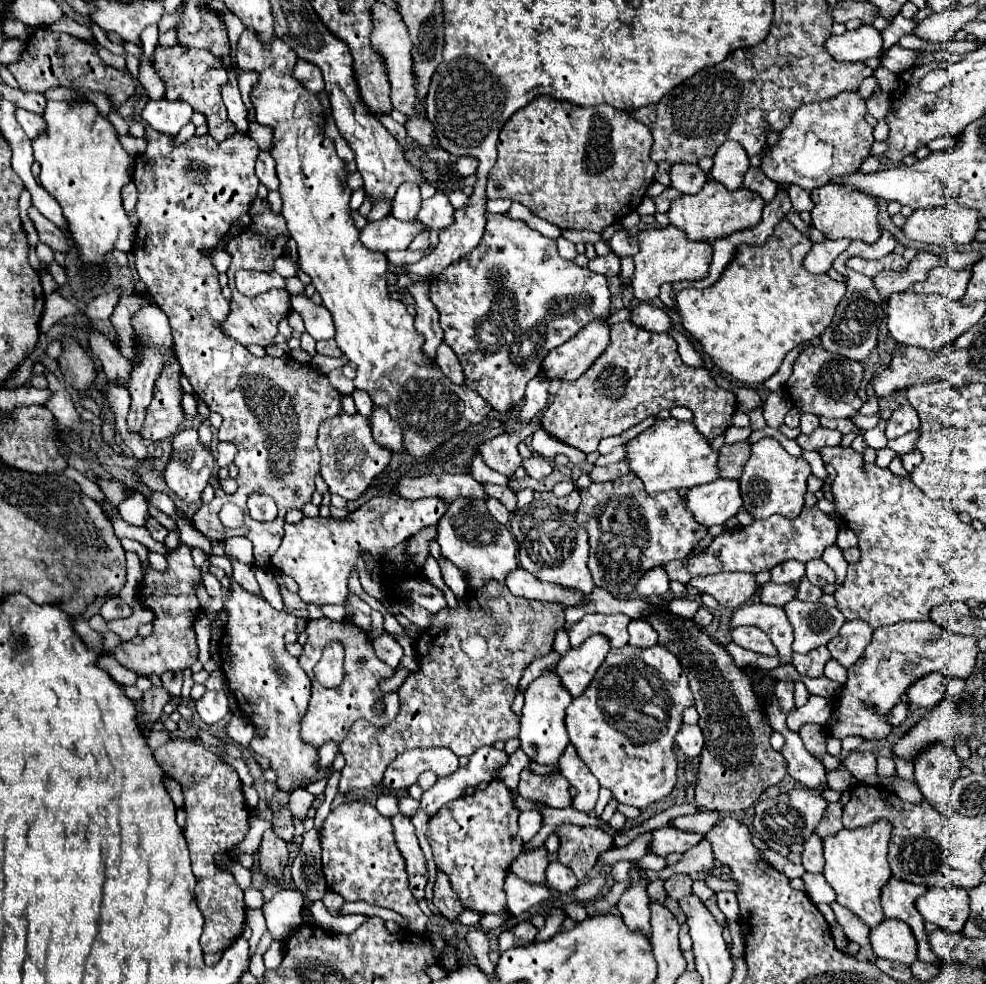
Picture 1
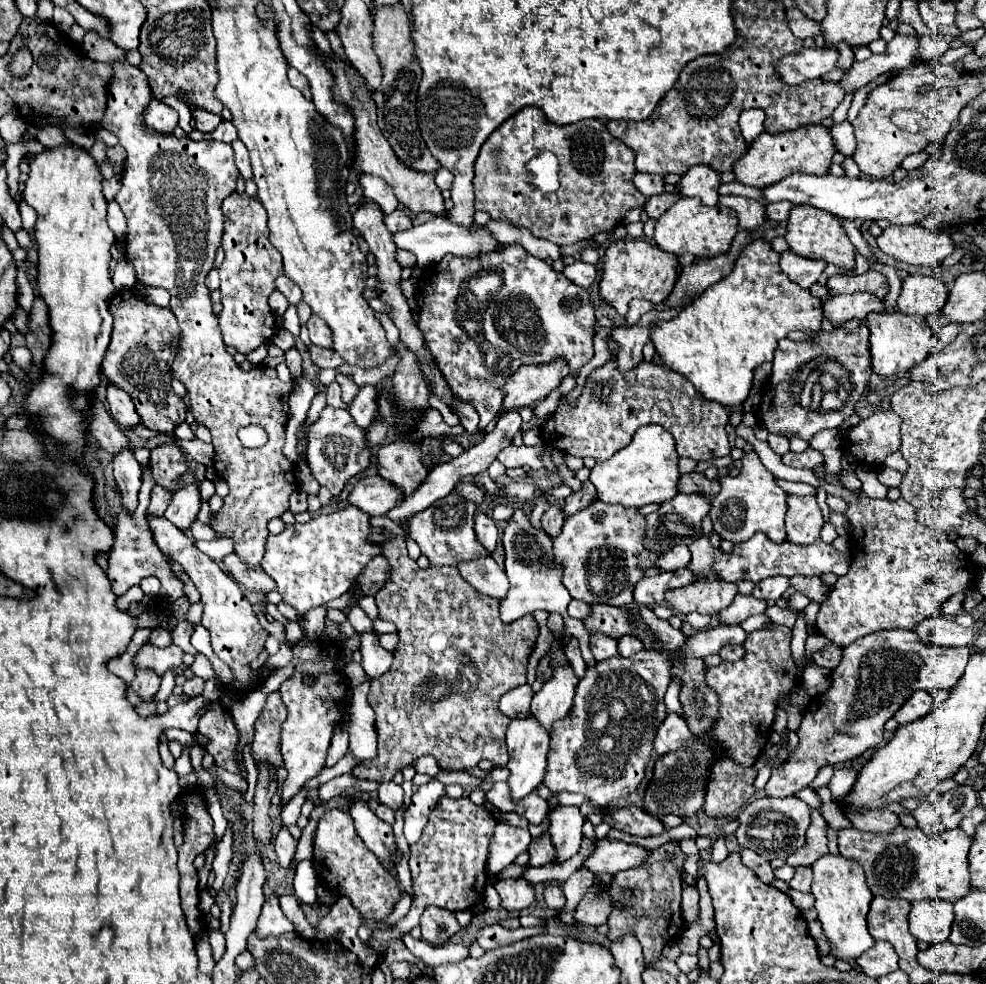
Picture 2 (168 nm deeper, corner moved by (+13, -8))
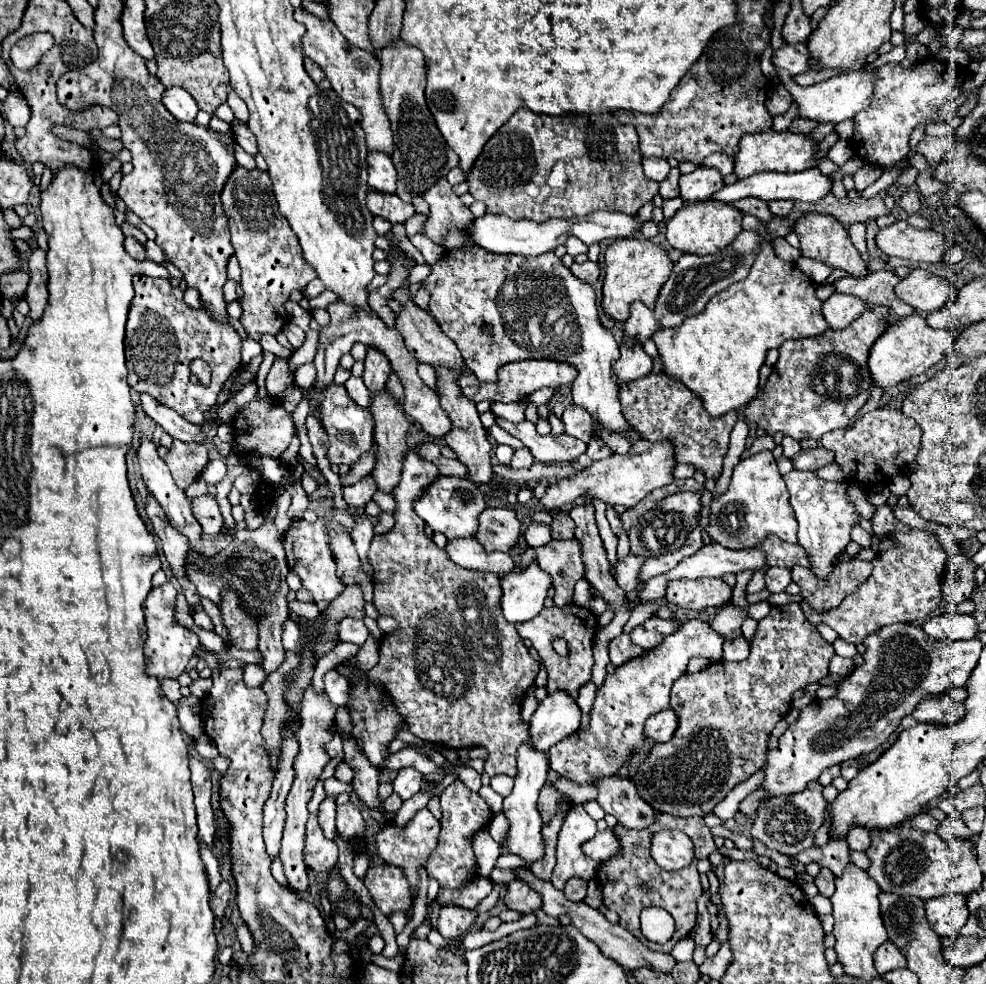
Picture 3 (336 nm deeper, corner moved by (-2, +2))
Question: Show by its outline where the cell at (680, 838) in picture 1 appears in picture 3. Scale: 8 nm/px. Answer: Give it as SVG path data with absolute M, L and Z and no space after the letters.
M608 828L604 832L596 832L596 836L588 842L582 844L584 854L592 860L596 860L596 864L606 862L610 856L614 856L620 850L620 842L616 840L614 832Z

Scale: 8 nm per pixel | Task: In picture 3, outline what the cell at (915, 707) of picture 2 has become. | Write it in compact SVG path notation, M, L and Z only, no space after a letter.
M940 694L940 698L924 700L918 704L918 708L912 712L912 716L918 722L924 724L940 724L940 726L952 726L958 724L966 714L964 704L952 700L948 694Z

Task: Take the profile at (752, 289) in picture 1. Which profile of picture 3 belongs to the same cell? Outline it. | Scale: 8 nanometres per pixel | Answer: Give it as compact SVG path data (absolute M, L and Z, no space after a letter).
M764 244L744 280L712 296L704 312L690 316L680 326L654 332L652 340L658 346L662 372L684 382L700 396L706 412L718 418L754 400L758 370L770 348L780 348L788 338L812 338L828 330L820 308L812 280L796 264L780 260L772 244Z

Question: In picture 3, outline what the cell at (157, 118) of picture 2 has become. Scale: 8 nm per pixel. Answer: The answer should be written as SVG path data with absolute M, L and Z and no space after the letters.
M168 88L164 92L162 102L168 108L168 112L176 120L182 120L182 122L194 122L196 114L200 110L198 104L196 104L196 100L184 88Z

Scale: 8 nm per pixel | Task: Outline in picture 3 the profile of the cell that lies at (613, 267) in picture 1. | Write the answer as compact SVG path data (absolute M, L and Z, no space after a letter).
M584 262L584 264L572 264L570 266L570 272L574 272L574 276L578 276L578 280L584 280L588 284L594 284L600 276L600 266L598 262Z

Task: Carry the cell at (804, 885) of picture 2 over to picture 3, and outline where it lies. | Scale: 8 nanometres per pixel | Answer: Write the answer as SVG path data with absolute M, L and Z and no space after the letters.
M822 868L822 874L814 880L814 884L818 886L818 890L820 890L822 896L832 898L832 894L834 894L834 878L836 876L832 872L828 872L828 868Z

